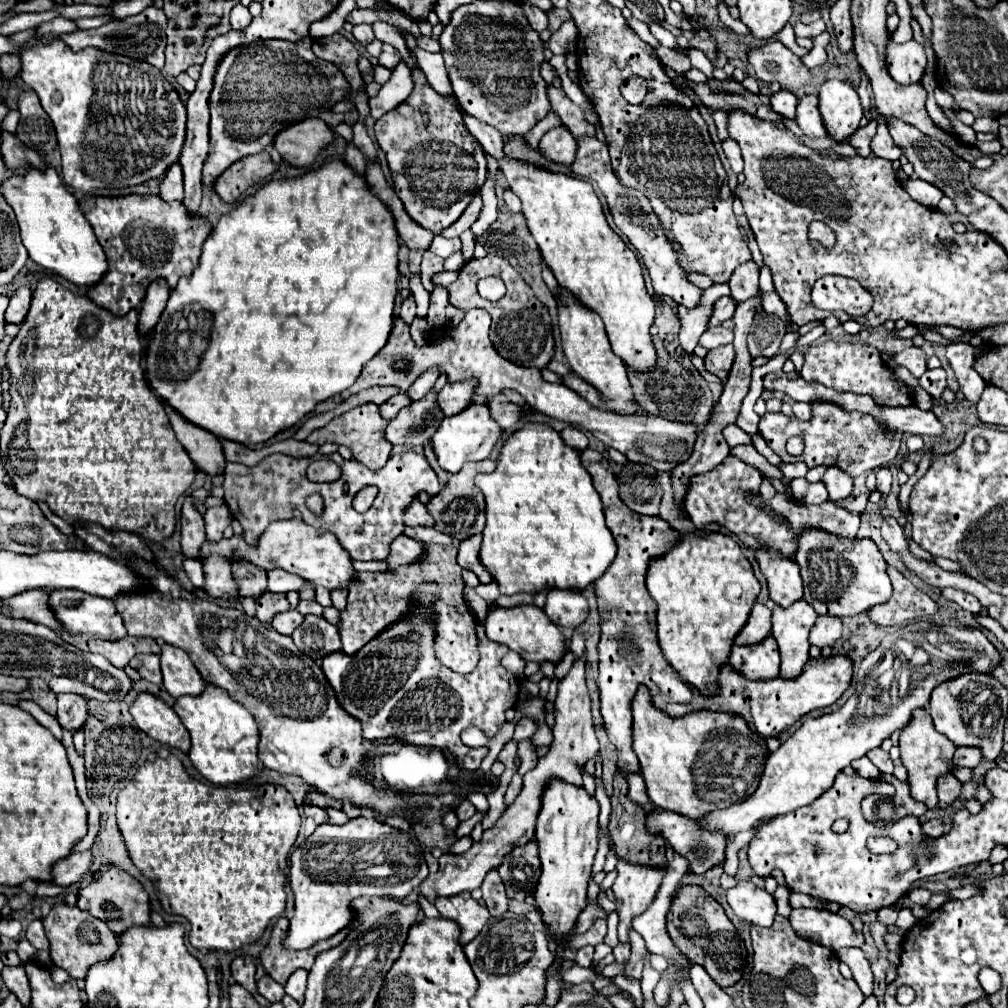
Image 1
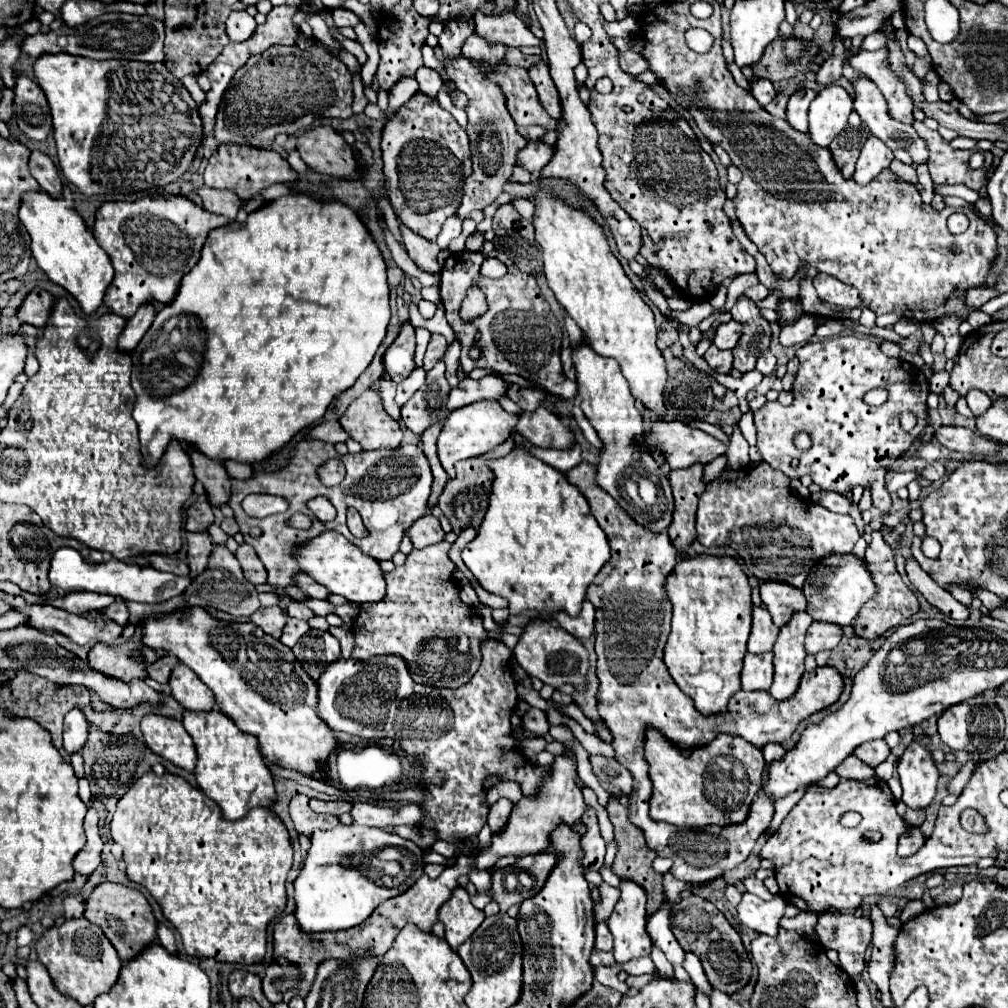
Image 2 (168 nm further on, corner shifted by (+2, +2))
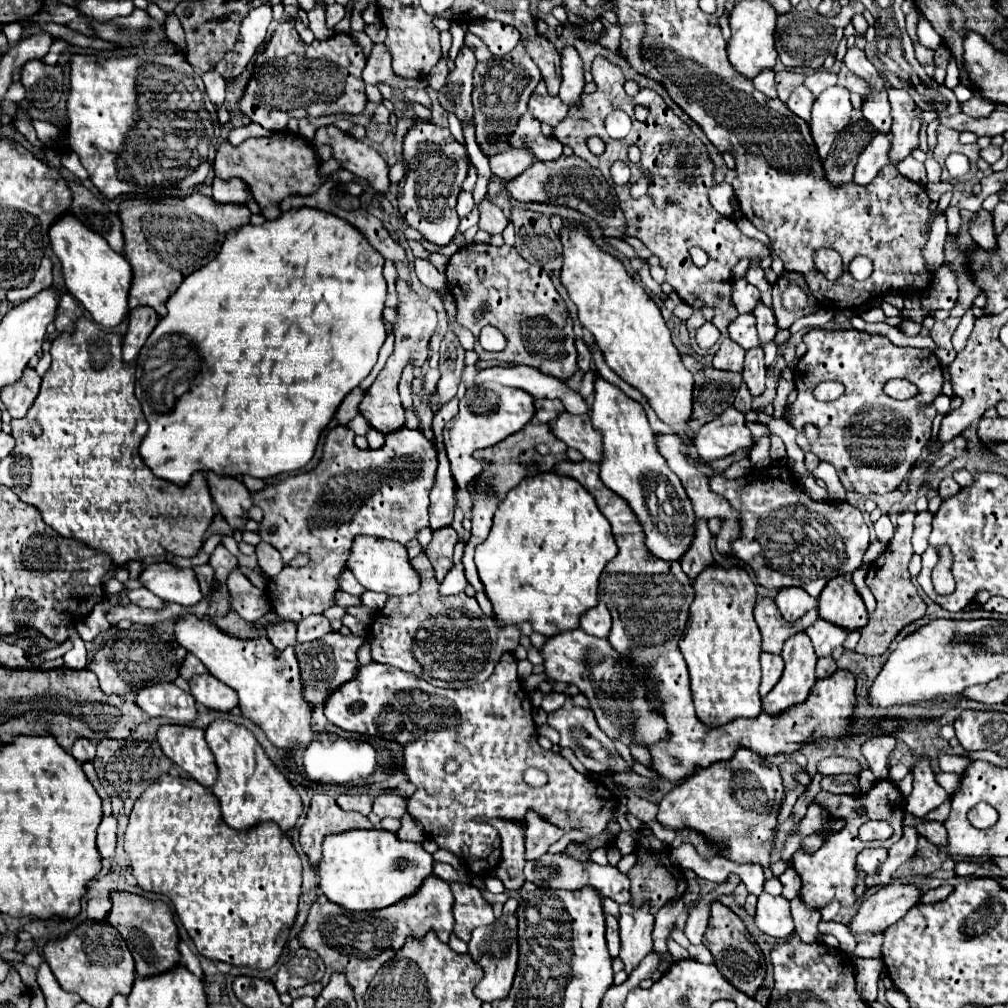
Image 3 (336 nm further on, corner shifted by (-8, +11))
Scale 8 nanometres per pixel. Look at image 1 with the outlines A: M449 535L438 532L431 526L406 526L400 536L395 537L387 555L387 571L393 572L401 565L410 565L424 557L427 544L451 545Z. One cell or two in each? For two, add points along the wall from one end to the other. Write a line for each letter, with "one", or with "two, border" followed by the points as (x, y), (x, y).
A: two, border (402, 534), (415, 537), (425, 545)

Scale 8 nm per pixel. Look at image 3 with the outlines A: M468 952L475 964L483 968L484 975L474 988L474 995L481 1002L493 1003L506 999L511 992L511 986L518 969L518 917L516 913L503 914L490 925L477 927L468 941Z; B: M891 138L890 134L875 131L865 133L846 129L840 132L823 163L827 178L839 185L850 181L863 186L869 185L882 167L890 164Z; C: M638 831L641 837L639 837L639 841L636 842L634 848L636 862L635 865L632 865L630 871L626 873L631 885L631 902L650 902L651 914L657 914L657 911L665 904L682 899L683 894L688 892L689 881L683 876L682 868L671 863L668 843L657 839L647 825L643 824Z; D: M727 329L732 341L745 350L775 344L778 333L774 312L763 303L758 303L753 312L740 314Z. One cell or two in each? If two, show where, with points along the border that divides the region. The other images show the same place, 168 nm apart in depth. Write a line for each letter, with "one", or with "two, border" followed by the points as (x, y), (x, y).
A: one
B: two, border (875, 132), (854, 165), (853, 180)
C: one
D: two, border (753, 312), (756, 329), (760, 345)

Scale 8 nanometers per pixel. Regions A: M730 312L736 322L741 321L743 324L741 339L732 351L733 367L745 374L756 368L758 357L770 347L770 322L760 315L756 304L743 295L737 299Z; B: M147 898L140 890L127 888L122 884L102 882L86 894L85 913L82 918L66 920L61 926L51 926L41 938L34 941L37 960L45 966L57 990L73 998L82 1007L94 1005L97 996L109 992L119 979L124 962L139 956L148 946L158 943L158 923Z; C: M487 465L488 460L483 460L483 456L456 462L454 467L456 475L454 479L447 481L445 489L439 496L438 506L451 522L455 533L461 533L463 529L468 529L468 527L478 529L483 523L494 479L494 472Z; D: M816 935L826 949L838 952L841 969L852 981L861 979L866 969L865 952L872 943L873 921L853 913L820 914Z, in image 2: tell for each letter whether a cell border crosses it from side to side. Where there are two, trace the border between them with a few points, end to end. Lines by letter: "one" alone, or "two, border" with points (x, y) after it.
A: one
B: two, border (83, 917), (92, 921), (100, 929), (113, 946), (116, 954), (124, 961)
C: one
D: one

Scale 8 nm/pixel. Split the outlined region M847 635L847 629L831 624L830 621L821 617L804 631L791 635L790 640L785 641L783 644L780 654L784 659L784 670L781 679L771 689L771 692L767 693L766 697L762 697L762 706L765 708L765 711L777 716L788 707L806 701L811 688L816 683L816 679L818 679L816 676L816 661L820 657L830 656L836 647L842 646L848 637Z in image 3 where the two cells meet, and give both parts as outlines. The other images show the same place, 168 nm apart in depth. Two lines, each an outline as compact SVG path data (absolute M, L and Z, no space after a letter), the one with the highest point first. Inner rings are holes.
M819 617L812 625L804 630L811 639L816 656L827 657L836 647L842 646L847 639L847 629Z
M799 631L795 635L791 635L790 640L785 641L783 644L780 655L784 659L784 670L781 679L771 689L771 692L767 693L766 697L762 697L762 706L765 711L774 716L780 715L788 707L806 701L811 688L816 683L816 679L818 679L816 676L816 661L818 661L818 657L811 639L808 638L805 631Z

